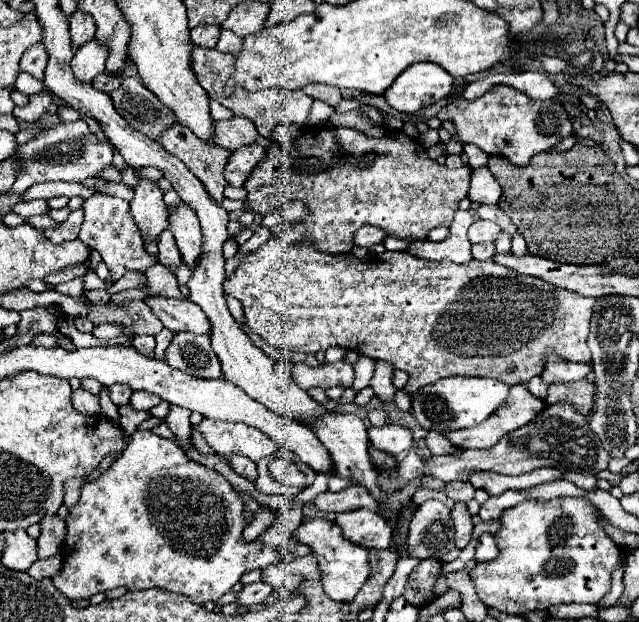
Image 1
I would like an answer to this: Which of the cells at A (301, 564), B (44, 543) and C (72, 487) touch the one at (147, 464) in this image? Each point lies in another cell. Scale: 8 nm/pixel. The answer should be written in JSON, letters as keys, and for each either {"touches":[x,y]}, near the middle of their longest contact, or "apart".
{"A":{"touches":[278,562]},"B":{"touches":[65,537]},"C":{"touches":[80,497]}}

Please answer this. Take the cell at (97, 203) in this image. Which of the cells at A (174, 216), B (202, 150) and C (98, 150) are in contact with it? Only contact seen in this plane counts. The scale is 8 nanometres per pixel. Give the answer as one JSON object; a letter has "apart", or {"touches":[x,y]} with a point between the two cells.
{"A":"apart","B":"apart","C":"apart"}

